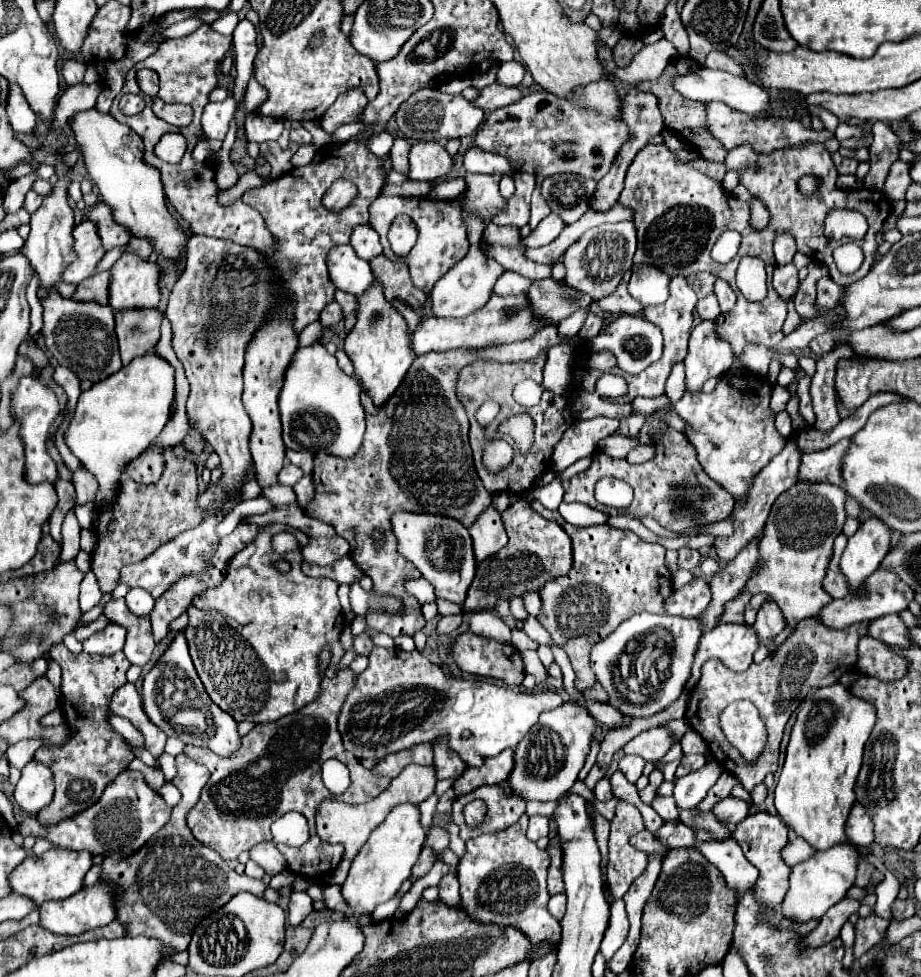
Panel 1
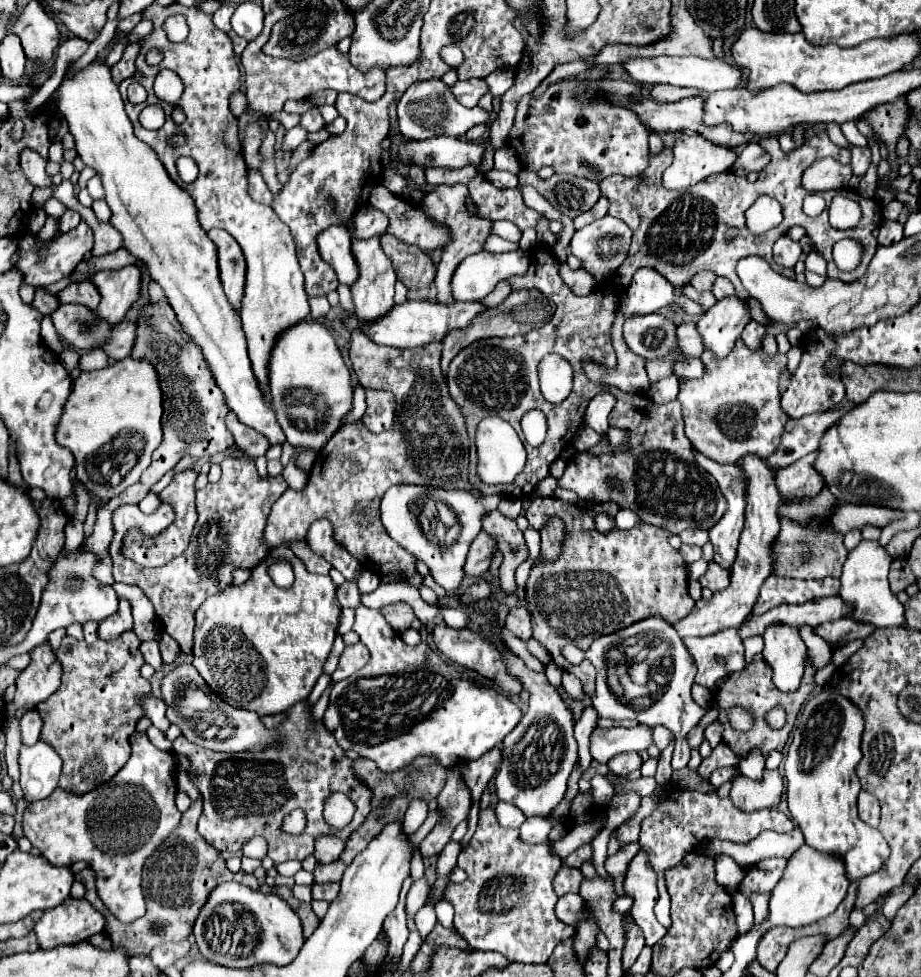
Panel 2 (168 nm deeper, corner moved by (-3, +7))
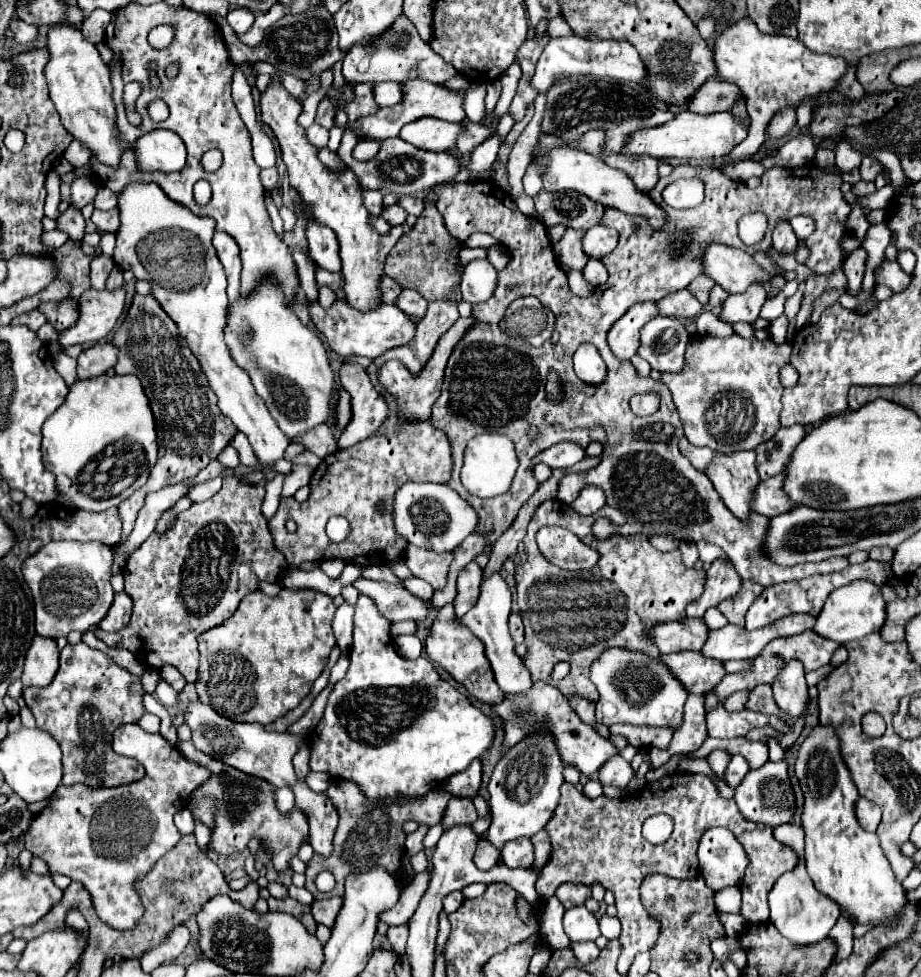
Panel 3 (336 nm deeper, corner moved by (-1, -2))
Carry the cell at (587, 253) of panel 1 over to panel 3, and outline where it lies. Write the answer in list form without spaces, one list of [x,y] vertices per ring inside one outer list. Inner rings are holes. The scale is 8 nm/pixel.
[[[601,225],[591,227],[583,235],[583,251],[587,257],[593,259],[603,259],[611,251],[615,251],[617,243],[619,243],[619,233],[615,229],[605,229]]]

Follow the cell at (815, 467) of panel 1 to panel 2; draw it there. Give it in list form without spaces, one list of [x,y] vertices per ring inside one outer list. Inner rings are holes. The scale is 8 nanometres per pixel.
[[[817,452],[807,454],[805,458],[793,462],[791,466],[775,470],[775,484],[781,494],[779,504],[787,504],[791,500],[807,500],[823,490],[821,476],[813,470],[815,456]]]

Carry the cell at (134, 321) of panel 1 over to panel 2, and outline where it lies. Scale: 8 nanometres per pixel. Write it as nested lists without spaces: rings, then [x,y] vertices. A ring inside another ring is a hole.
[[[127,320],[113,326],[111,338],[105,344],[105,352],[107,352],[109,358],[123,360],[131,354],[131,348],[133,348],[133,342],[135,342],[135,328],[137,328],[135,322],[127,322]]]

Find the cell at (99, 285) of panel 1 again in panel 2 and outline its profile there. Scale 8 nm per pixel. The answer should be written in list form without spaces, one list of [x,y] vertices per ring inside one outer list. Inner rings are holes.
[[[81,282],[81,284],[69,284],[65,290],[57,292],[57,300],[59,304],[83,304],[89,310],[95,310],[101,298],[91,282]]]

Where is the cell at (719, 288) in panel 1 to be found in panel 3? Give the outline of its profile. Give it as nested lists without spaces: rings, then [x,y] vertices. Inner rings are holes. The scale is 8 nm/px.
[[[713,287],[711,289],[711,295],[709,295],[709,307],[721,307],[723,305],[723,301],[727,299],[727,291],[723,291],[723,287]]]

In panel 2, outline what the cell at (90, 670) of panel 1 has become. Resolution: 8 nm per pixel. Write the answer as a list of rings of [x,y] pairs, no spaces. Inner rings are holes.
[[[127,630],[111,642],[99,638],[95,644],[65,636],[57,648],[63,664],[61,686],[49,700],[39,702],[35,710],[43,718],[41,740],[49,742],[63,758],[61,788],[75,794],[95,790],[111,780],[131,758],[129,734],[135,730],[137,720],[145,716],[143,698],[151,696],[149,680],[139,674],[145,664],[139,644],[135,632]]]

